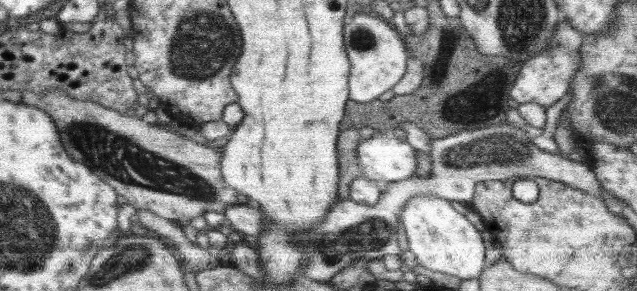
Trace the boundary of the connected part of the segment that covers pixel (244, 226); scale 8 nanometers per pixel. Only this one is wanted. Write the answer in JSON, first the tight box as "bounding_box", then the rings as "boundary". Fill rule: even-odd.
{"bounding_box":[223,204,265,238],"boundary":[[[254,204],[228,205],[223,214],[225,220],[230,222],[232,229],[238,233],[258,238],[265,231],[263,230],[265,223],[263,214]]]}

